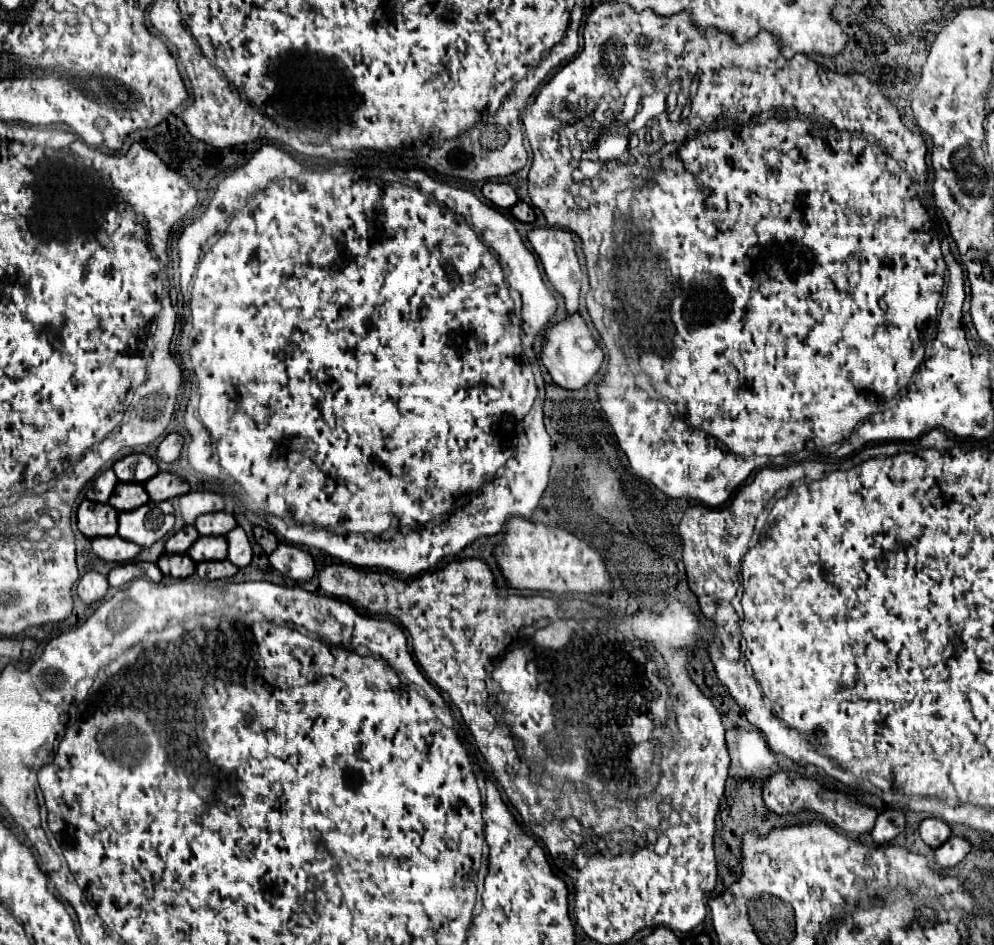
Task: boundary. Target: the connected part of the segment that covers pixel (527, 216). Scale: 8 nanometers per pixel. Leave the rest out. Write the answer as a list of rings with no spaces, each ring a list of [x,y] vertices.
[[[517,202],[515,208],[511,208],[511,214],[521,220],[521,222],[533,222],[535,220],[535,214],[533,214],[533,208],[527,204],[527,202]]]

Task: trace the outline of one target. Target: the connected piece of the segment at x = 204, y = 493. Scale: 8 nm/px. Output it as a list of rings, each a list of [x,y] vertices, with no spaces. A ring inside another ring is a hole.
[[[197,490],[197,492],[187,492],[185,496],[181,496],[179,508],[185,518],[185,524],[193,524],[195,518],[201,514],[223,510],[225,502],[223,502],[221,494],[215,494],[209,490]]]

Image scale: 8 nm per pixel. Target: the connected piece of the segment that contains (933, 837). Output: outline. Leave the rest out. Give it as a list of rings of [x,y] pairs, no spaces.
[[[925,818],[919,830],[923,842],[927,842],[933,848],[939,848],[943,842],[947,842],[947,838],[951,838],[951,828],[939,818]]]

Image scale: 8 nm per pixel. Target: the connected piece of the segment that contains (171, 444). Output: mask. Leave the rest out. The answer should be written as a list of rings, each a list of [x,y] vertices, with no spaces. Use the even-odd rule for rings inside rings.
[[[171,432],[165,436],[165,440],[159,444],[157,448],[157,456],[163,462],[175,462],[179,458],[179,452],[183,448],[183,436],[179,436],[177,432]]]

